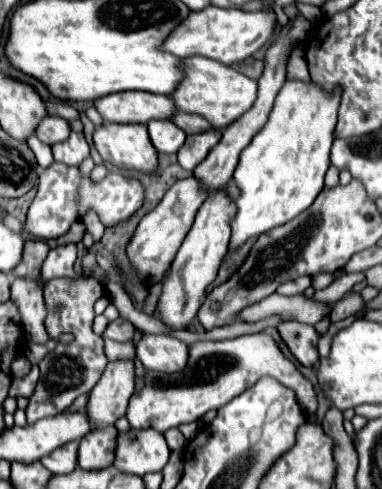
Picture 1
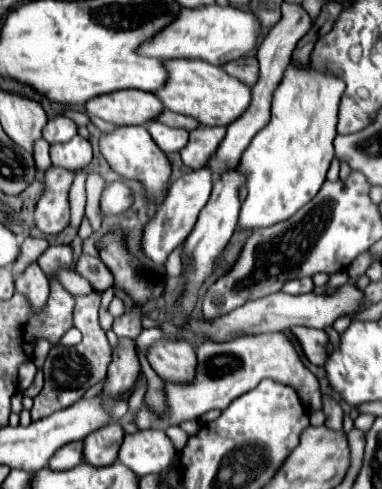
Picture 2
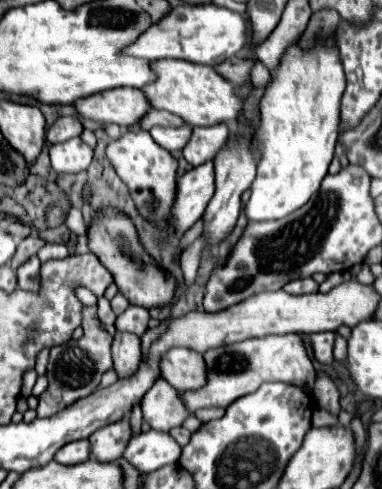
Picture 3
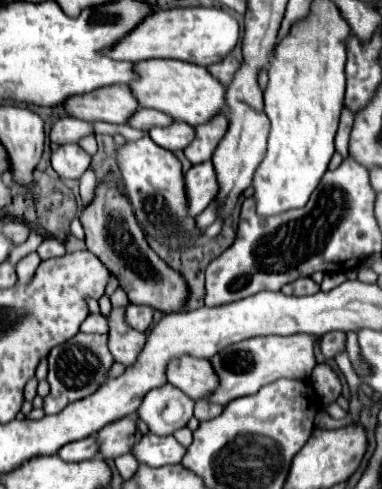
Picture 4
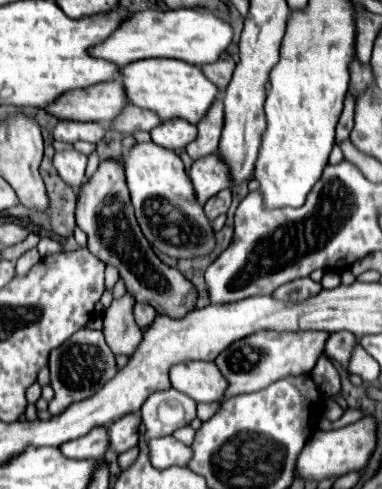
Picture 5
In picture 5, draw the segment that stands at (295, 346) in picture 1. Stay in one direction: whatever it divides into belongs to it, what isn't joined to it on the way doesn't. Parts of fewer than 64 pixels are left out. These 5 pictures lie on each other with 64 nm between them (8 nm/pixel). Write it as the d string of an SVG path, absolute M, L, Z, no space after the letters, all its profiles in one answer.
M334 332L326 340L324 352L348 372L348 362L350 362L350 356L356 344L358 344L358 338L352 332Z

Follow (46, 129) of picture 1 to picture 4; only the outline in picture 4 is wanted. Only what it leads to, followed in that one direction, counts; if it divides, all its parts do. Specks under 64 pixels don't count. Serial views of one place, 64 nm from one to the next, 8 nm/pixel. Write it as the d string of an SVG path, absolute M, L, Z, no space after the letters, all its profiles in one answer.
M64 116L52 126L50 140L56 142L56 144L72 144L72 142L78 142L80 138L84 138L84 136L90 136L90 134L94 134L94 128L92 128L90 122Z

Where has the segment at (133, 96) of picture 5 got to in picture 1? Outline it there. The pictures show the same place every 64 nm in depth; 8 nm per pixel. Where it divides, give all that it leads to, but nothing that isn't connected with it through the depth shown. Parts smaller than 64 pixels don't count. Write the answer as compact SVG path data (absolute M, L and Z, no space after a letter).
M202 56L184 58L182 68L184 68L184 80L180 82L180 88L176 88L176 92L170 92L172 100L180 104L180 112L198 114L206 118L214 128L226 128L252 108L258 92L256 80L248 80L244 74L232 70L230 66L224 66L216 60Z

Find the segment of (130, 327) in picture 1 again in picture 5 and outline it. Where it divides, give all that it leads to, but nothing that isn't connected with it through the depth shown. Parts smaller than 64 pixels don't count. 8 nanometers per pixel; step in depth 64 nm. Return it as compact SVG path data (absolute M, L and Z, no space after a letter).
M138 302L136 308L134 308L134 316L136 316L136 324L140 328L148 328L152 324L152 320L156 318L156 310L152 306L148 306L148 304Z

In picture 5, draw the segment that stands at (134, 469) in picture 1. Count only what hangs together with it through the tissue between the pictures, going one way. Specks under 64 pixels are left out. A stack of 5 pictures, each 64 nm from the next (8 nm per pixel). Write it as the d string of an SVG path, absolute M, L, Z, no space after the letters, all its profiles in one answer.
M174 436L154 438L148 442L150 446L150 460L156 468L170 468L170 466L188 466L192 460L192 448L178 442Z

